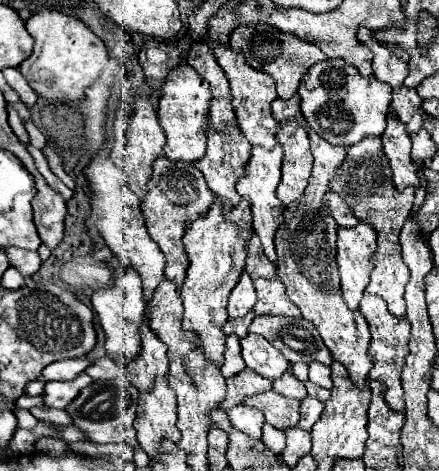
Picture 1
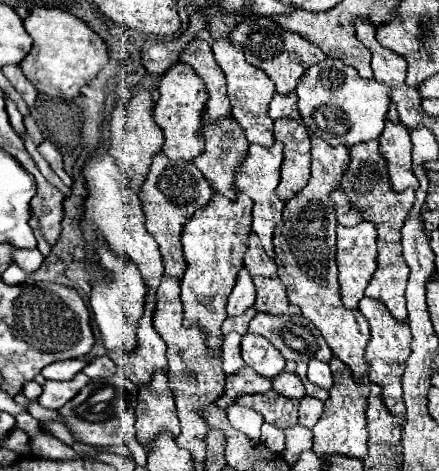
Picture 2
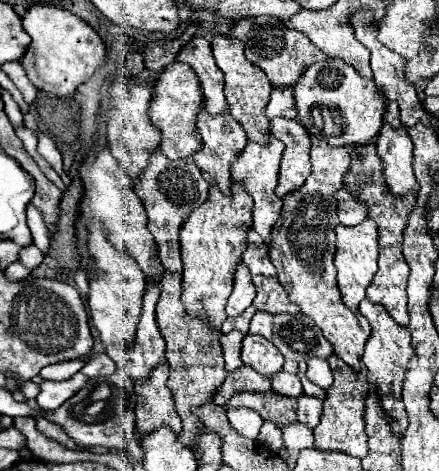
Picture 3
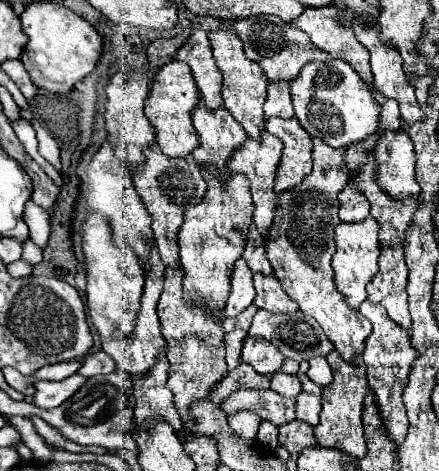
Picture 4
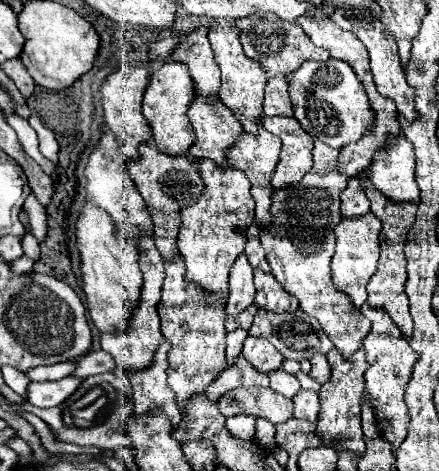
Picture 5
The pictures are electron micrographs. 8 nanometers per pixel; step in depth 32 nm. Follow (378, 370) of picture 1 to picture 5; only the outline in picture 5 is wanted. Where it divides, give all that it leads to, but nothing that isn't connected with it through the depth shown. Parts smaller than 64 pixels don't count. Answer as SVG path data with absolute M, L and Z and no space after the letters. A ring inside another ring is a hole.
M362 304L360 312L372 322L370 334L364 338L364 350L366 350L366 396L372 402L372 408L376 408L378 428L386 436L386 440L394 446L394 452L398 444L404 440L408 430L408 408L404 404L404 388L408 386L412 364L416 362L416 352L406 342L402 330L392 322L392 318L382 310L374 308L370 304Z

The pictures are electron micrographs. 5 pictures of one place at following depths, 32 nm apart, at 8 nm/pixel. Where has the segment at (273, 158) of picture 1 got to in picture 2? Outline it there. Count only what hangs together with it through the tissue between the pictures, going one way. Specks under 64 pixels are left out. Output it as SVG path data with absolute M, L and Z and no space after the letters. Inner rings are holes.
M274 142L272 148L262 148L262 146L250 144L248 156L244 158L244 164L240 164L240 170L236 174L236 188L242 194L250 196L254 202L252 230L260 236L260 242L262 242L266 254L270 256L270 260L274 260L272 234L274 234L276 224L282 220L282 208L284 208L284 202L280 202L276 196L276 186L280 180L280 164L282 164L282 144L280 142Z

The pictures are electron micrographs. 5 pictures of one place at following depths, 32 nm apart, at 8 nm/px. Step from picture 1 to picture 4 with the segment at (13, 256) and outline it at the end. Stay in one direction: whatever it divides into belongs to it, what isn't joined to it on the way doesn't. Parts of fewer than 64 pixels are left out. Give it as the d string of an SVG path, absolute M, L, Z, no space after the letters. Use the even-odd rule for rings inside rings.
M28 240L28 244L24 244L22 248L24 248L22 250L22 260L28 262L30 266L34 266L34 264L38 264L42 260L42 250L32 240Z

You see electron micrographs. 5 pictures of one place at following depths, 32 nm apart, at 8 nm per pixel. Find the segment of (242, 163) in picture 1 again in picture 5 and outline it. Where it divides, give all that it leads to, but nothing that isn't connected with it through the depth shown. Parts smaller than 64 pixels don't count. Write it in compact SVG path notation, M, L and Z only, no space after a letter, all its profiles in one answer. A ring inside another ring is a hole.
M202 96L194 98L188 118L196 132L196 144L192 146L190 154L196 160L208 158L216 166L224 168L228 148L232 148L244 132L240 122L220 100L208 104Z

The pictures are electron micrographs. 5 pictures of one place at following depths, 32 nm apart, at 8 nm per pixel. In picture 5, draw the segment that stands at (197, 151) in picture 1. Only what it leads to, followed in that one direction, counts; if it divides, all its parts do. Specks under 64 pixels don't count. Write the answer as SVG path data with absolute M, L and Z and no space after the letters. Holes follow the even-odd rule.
M174 60L164 62L162 68L154 72L154 76L146 88L144 118L148 118L148 124L154 130L156 146L168 156L184 156L196 142L194 128L186 116L188 106L192 104L194 96L196 96L196 88L188 74L188 66L184 66L182 62L174 62Z

